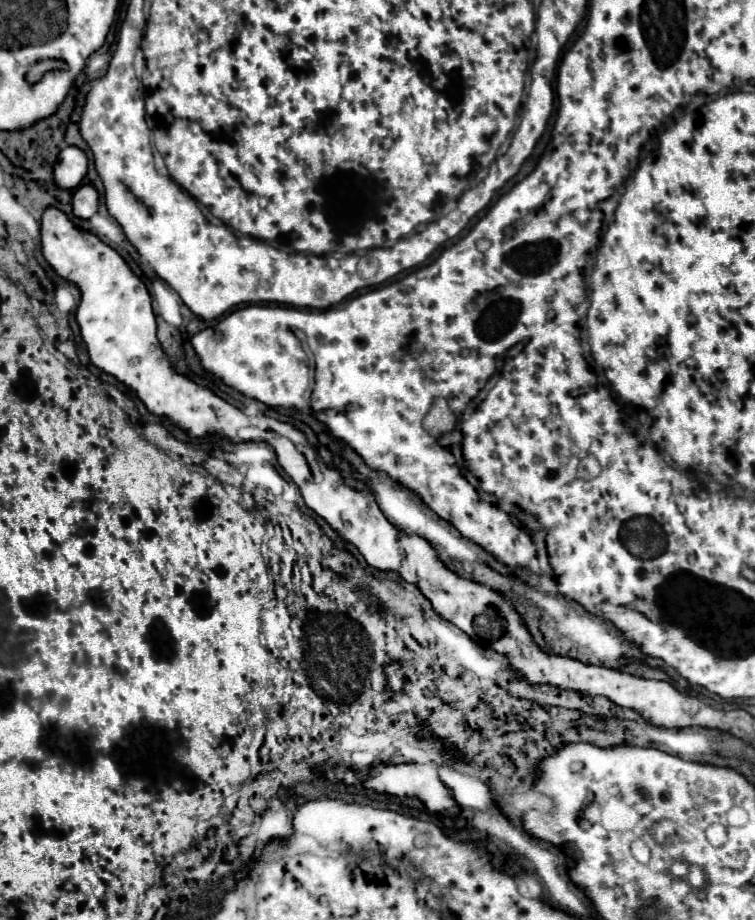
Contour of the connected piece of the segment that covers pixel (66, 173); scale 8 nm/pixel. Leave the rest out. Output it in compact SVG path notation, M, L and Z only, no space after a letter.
M77 146L63 148L55 164L55 184L67 190L77 188L83 176L87 174L87 166L89 166L89 160L81 148Z

